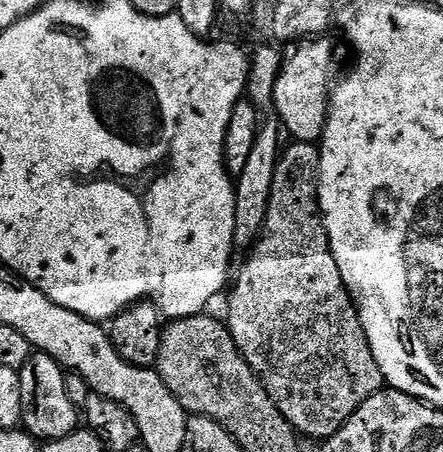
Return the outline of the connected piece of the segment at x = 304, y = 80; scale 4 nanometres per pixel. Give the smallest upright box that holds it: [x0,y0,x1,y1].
[272,37,334,143]

